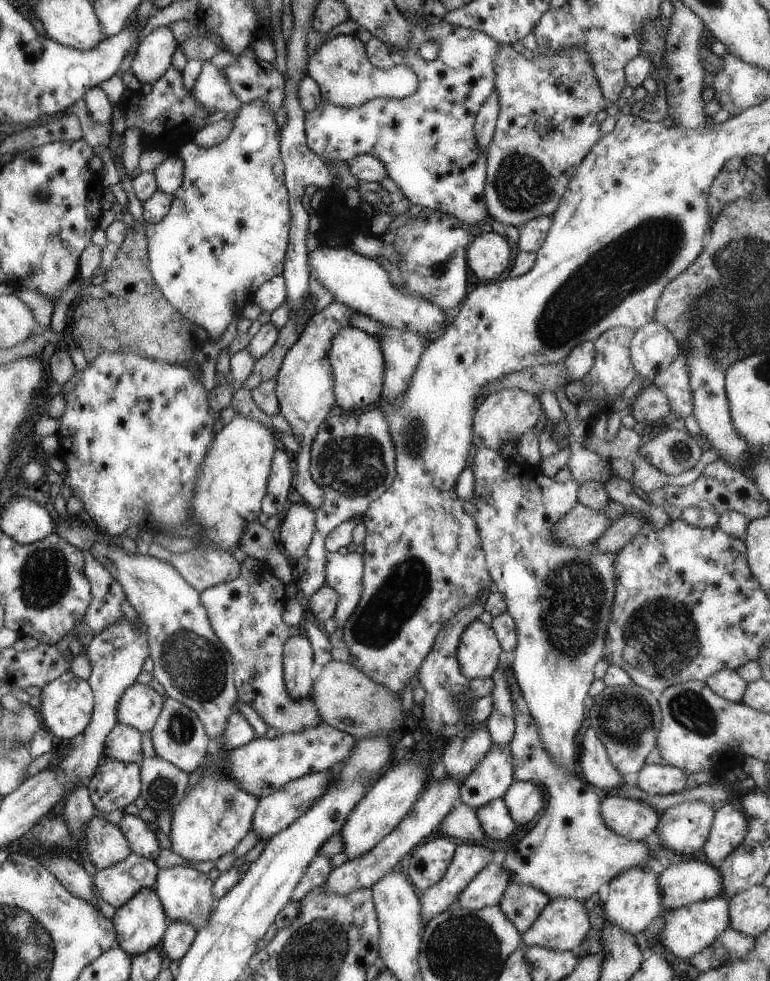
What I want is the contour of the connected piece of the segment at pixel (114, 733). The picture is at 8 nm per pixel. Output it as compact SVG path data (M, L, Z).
M117 722L108 733L104 755L109 759L140 764L143 760L141 738L142 733L137 728Z

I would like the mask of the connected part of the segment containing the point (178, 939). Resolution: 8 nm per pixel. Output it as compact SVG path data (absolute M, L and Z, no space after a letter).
M168 921L168 928L160 942L163 956L170 960L180 960L192 944L198 930L186 921Z

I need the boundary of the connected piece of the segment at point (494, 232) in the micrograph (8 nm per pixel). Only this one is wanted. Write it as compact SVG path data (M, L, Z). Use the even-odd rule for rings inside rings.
M498 227L473 237L466 251L471 272L480 280L496 280L510 268L513 245Z

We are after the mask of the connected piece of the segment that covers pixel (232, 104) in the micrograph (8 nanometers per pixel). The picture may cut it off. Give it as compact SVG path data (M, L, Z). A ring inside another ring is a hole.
M203 61L201 73L192 90L195 101L203 106L209 114L218 110L234 112L242 108L240 99L232 92L223 69Z

